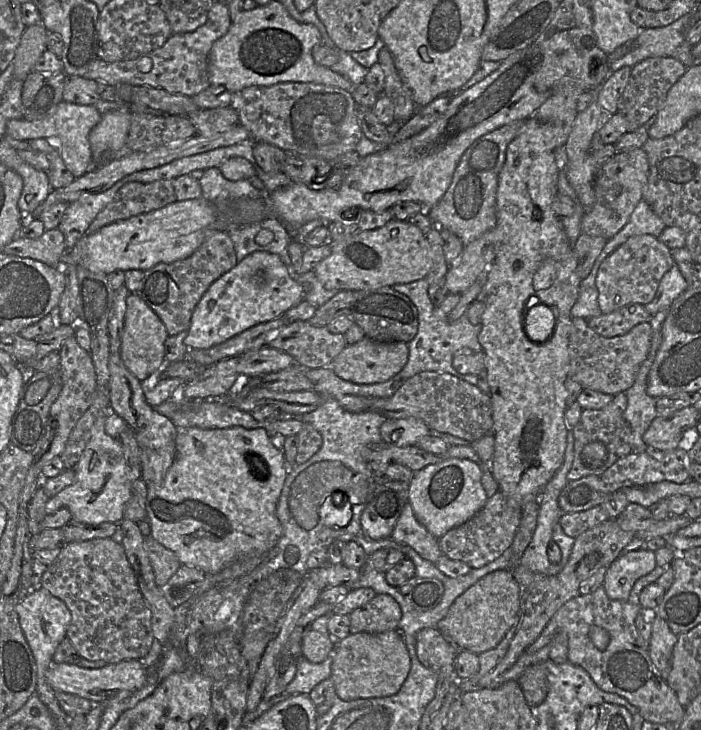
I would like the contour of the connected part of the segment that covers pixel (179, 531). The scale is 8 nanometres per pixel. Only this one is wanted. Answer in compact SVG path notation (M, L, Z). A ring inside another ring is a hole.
M240 426L180 428L175 445L175 458L162 483L147 486L146 510L151 536L174 552L181 565L198 568L205 574L215 574L241 557L260 556L272 549L282 535L276 509L289 467L268 432Z

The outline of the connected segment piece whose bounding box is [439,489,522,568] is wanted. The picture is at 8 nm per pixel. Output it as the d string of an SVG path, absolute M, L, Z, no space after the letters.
M500 489L487 499L483 508L462 525L449 530L439 538L442 555L465 562L470 568L482 566L497 559L512 544L522 517L522 506Z

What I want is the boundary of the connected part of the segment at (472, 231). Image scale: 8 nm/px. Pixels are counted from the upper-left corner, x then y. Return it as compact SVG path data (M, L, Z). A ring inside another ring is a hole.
M525 120L505 124L474 141L462 155L451 184L442 198L428 210L434 225L456 234L468 244L496 226L498 175L506 159L508 144L521 132Z

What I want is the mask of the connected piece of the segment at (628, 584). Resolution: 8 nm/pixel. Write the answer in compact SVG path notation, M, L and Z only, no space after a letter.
M646 548L630 551L617 557L608 567L603 586L609 598L614 600L633 600L631 590L634 583L641 577L649 574L657 567L654 551Z

